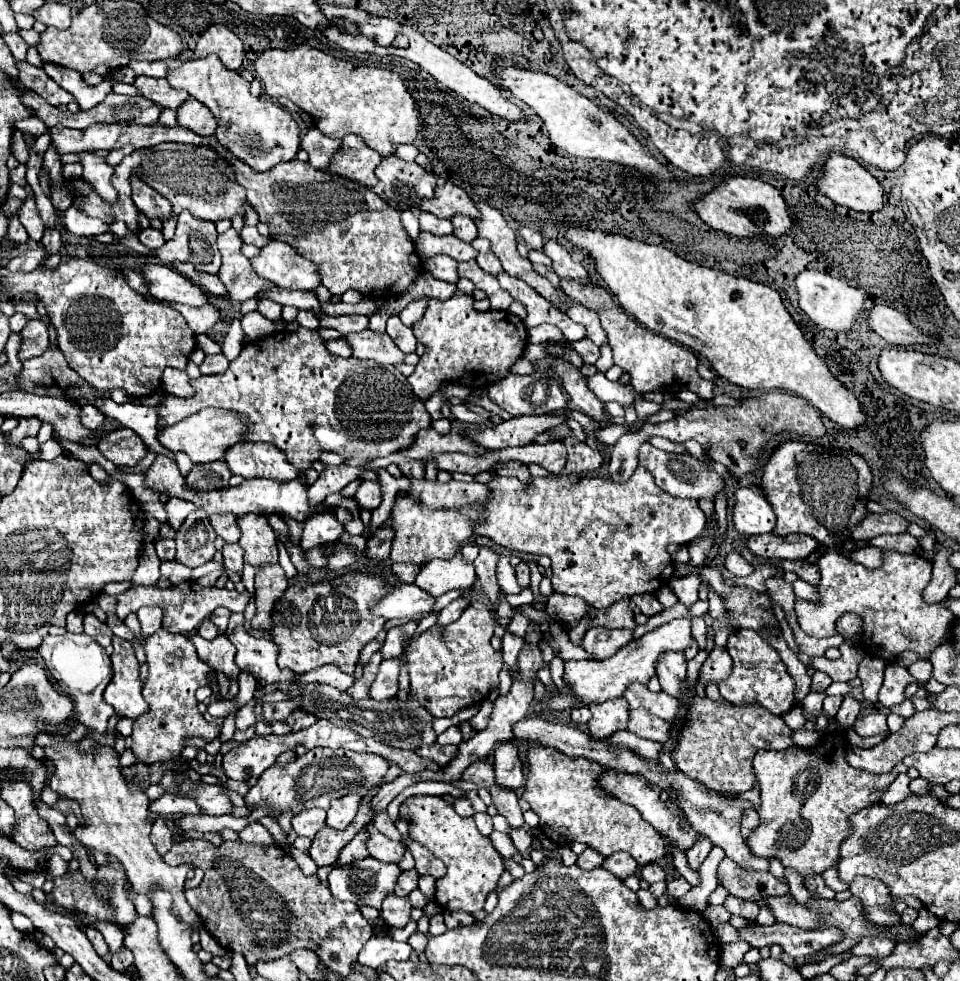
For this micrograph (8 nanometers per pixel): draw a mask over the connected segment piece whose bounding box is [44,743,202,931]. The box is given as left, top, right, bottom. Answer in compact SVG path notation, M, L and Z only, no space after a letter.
M54 743L44 747L44 753L56 767L56 773L50 779L50 787L60 795L78 801L82 807L86 825L80 825L74 831L74 837L84 847L92 847L96 851L118 857L136 893L146 895L154 883L160 883L164 889L172 891L176 915L180 915L192 927L192 931L198 931L202 927L200 917L192 911L184 897L184 881L192 865L170 867L156 853L150 841L152 823L148 821L148 797L144 791L128 789L128 783L124 781L118 767L118 753L104 745L98 745L94 751L80 751L78 743Z

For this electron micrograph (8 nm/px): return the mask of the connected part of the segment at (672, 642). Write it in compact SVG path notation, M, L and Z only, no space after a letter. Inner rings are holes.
M674 619L650 633L646 633L644 637L640 637L638 641L628 643L626 647L622 647L616 655L602 659L602 661L566 661L566 669L564 669L564 681L570 689L570 693L576 697L566 697L560 691L554 691L548 703L538 703L534 707L534 711L540 715L542 711L550 711L550 713L558 713L558 711L566 711L566 709L574 709L574 707L590 707L594 703L604 703L608 699L620 697L624 693L624 687L628 687L628 683L638 681L638 683L648 683L648 679L656 673L656 659L662 651L684 651L686 647L692 645L692 631L690 631L690 619Z

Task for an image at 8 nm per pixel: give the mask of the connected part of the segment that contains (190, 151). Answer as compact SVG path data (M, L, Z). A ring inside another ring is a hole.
M162 143L156 147L148 147L148 149L136 149L132 155L124 157L120 165L114 167L114 175L112 175L112 185L118 191L118 199L114 205L104 201L84 179L78 179L78 195L74 189L74 181L66 179L66 187L70 189L72 203L86 215L98 217L106 225L114 221L124 221L132 233L138 233L140 231L138 209L134 201L130 199L130 177L132 175L136 175L146 185L150 185L154 191L164 195L170 201L176 215L188 209L192 215L204 217L206 221L216 223L220 219L232 219L246 205L244 187L240 187L234 181L232 165L224 163L224 159L220 159L210 147L192 147L192 145L182 145L182 143Z

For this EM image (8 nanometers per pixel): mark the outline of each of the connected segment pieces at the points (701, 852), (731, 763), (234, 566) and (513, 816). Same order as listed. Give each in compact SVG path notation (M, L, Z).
M700 835L700 843L696 843L696 847L692 847L690 851L686 851L686 859L688 859L688 865L698 871L698 867L702 865L702 861L708 857L712 849L712 843L708 839L704 839L704 835Z
M694 695L688 703L684 723L678 731L678 743L672 753L674 765L688 777L704 783L708 789L726 793L744 793L756 785L752 759L760 749L786 749L792 743L792 729L758 703L730 705Z
M238 543L224 545L222 555L224 555L224 567L242 577L242 571L244 571L244 549Z
M492 787L490 789L492 793L492 803L496 805L498 813L502 817L506 817L510 829L522 829L524 825L524 817L522 817L522 809L518 805L518 799L516 799L516 793L514 791L500 791L500 787Z

